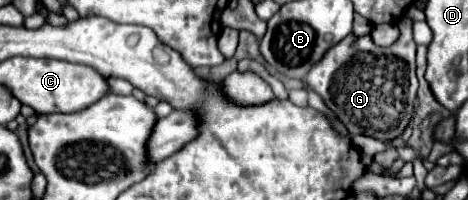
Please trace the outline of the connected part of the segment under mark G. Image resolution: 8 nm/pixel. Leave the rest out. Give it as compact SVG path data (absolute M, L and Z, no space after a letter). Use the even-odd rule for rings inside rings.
M402 17L398 41L390 47L376 47L370 37L344 37L326 51L326 57L310 69L308 89L318 93L326 107L342 121L350 135L370 135L388 143L404 133L416 111L416 43L412 39L412 21Z

